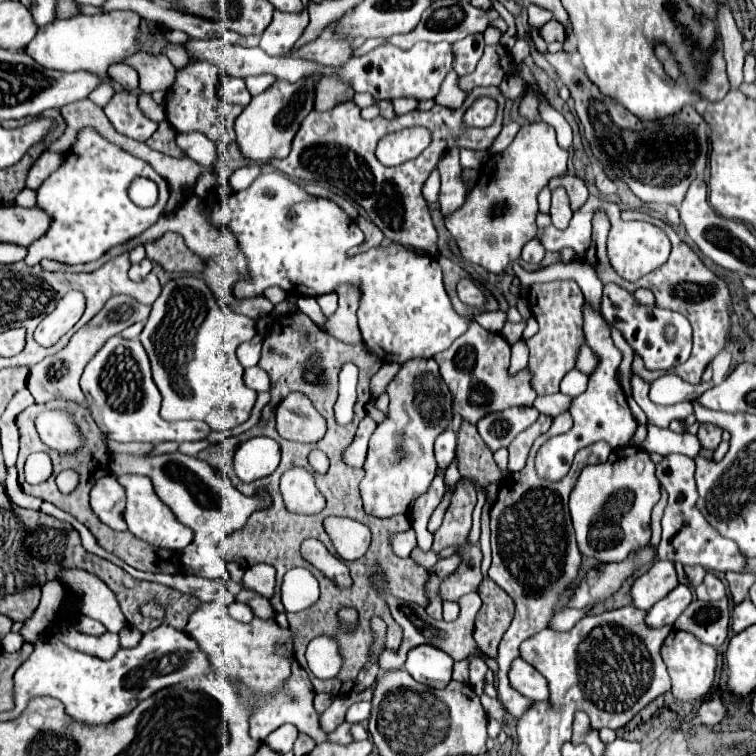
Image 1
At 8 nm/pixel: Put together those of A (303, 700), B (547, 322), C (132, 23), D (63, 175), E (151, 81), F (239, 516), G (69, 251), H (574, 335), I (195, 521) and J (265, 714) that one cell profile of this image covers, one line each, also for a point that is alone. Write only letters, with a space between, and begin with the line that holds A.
A J
B H
C
D G
E
F I

